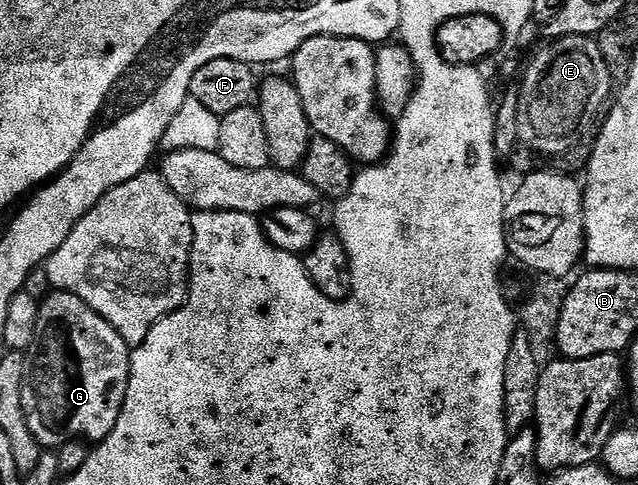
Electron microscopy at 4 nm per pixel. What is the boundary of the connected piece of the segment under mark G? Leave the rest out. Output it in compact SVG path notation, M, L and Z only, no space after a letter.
M49 291L40 301L38 330L26 353L22 382L22 410L28 419L30 434L34 434L41 449L55 450L71 440L99 442L108 437L126 402L131 361L132 348L102 314L74 294Z

